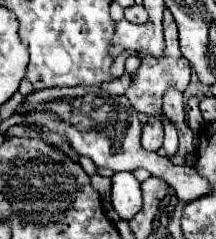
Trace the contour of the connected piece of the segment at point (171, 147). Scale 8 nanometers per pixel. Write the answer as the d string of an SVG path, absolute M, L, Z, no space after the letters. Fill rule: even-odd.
M161 119L163 121L163 129L165 129L165 143L163 143L163 151L167 157L177 153L177 129L173 127L173 123L169 119Z

